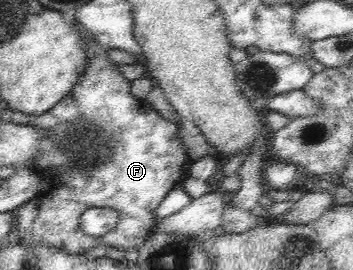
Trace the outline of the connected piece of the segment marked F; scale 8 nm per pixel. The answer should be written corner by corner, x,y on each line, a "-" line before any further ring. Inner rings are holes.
85,29
82,30
82,36
86,38
86,54
88,54
88,65
85,73
80,77
80,80
76,82
76,85
66,93
64,99
60,99
52,109
48,110
42,115
31,116
28,124
40,130
40,143
38,143
38,161
32,168
38,176
40,176
39,192
36,197
38,198
38,215
36,219
32,221
32,225
28,227
28,238
32,238
37,244
48,246
50,249
60,249
62,252
82,254
84,251
92,249
99,245
104,247
116,247
120,250
132,250
139,249
139,246
146,239
146,236
150,234
150,231
156,226
158,219
155,216
155,209
159,203
166,197
166,194
172,187
178,185
186,178
186,173
191,168
192,159
187,154
187,150
184,149
180,138
178,137
177,124
173,121
164,119
160,114
151,112
147,102
140,99
136,99
131,94
131,81
124,78
124,75
120,72
120,69
116,66
116,63
112,62
109,58
107,50
104,49
99,43
93,39
90,33
87,33
-
93,207
105,207
114,208
119,212
119,220
114,229
107,231
103,236
89,236
83,232
80,227
81,215
90,208

